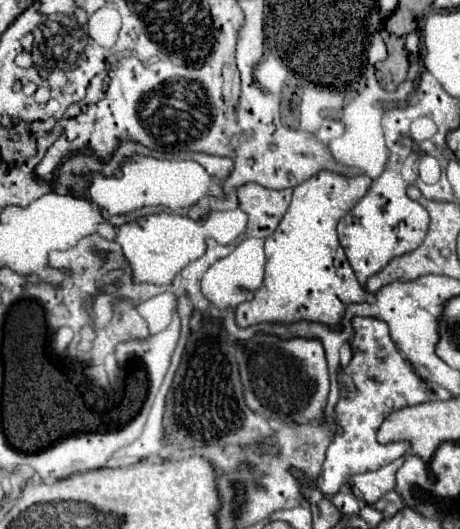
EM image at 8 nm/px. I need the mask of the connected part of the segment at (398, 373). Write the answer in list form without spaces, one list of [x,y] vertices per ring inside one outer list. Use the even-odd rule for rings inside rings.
[[[356,317],[352,319],[354,325],[354,339],[352,339],[352,361],[344,369],[346,375],[354,381],[354,391],[342,381],[342,397],[336,405],[334,423],[338,425],[334,441],[328,447],[326,461],[320,475],[320,491],[326,497],[332,497],[340,491],[344,483],[350,481],[354,473],[360,471],[374,471],[382,467],[384,463],[392,463],[394,459],[406,455],[410,451],[408,443],[388,443],[380,445],[376,441],[376,431],[382,425],[382,421],[394,411],[408,405],[418,405],[430,399],[428,385],[420,379],[420,375],[414,371],[410,363],[404,363],[404,357],[400,351],[396,351],[396,345],[392,343],[388,335],[388,325],[380,323],[378,319],[368,317]]]

